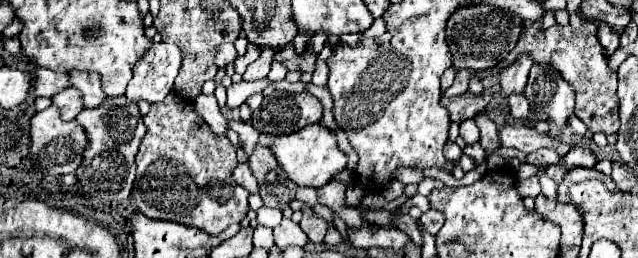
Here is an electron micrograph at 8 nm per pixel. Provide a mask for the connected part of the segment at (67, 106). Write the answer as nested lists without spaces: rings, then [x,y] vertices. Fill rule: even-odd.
[[[66,87],[64,91],[56,93],[52,97],[52,105],[56,105],[60,109],[60,117],[64,121],[72,121],[84,109],[82,101],[80,101],[80,91],[76,91],[72,87]]]

